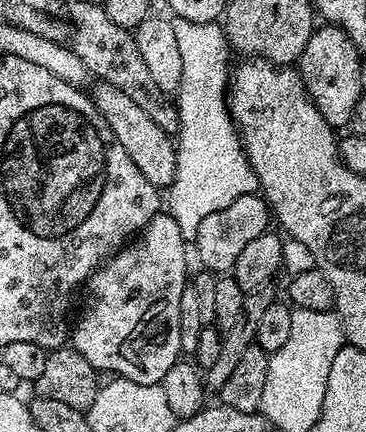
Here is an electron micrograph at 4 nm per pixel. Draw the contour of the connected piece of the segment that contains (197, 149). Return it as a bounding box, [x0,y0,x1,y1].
[168,16,259,238]

